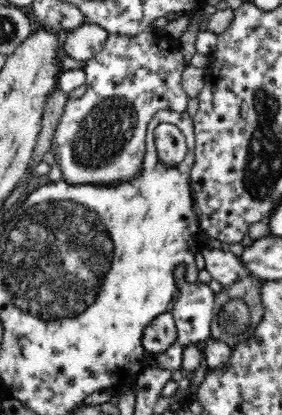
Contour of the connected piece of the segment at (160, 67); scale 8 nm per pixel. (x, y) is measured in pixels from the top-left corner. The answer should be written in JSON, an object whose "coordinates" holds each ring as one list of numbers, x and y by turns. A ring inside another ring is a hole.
{"coordinates":[[146,29,137,33,136,35,122,35,113,34,108,32,107,38,104,40,102,47,95,53,93,58,90,58,84,63,85,71,85,84,86,92,78,99,69,99,64,106,62,115,57,123,56,131,52,135,51,144,49,147,50,155,54,156,55,164,62,172,64,183,68,185,97,185,98,187,112,187,112,185,120,185,120,183,126,183,126,181,132,181,134,177,137,177,142,173,144,169,144,155,145,155,145,132,147,126,151,123,152,118,158,111,176,111,184,112,186,109,186,102,188,96,182,88,182,71,186,67,187,63,184,61,184,55,180,52,179,44,174,45,174,41,168,44,166,40,159,38,157,33,154,33,151,29]]}

